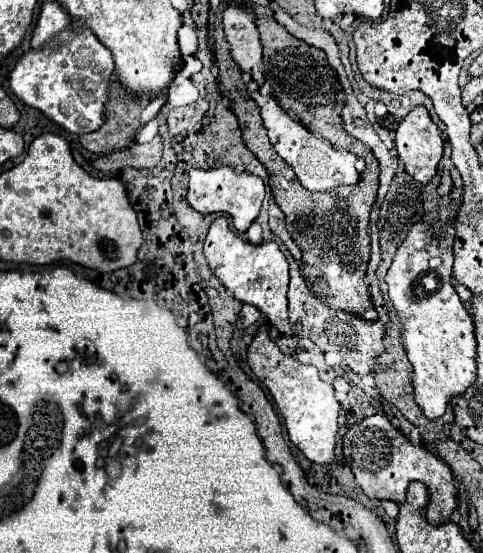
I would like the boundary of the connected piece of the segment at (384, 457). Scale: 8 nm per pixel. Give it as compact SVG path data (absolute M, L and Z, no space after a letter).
M376 413L372 417L364 417L362 421L348 427L342 437L342 453L344 461L350 465L356 483L362 487L364 495L374 499L390 499L402 503L406 497L406 489L410 481L420 481L428 489L428 507L426 519L432 525L440 525L448 521L450 513L456 509L456 491L452 481L452 469L448 463L438 459L434 453L420 445L412 445L386 417L386 413Z

